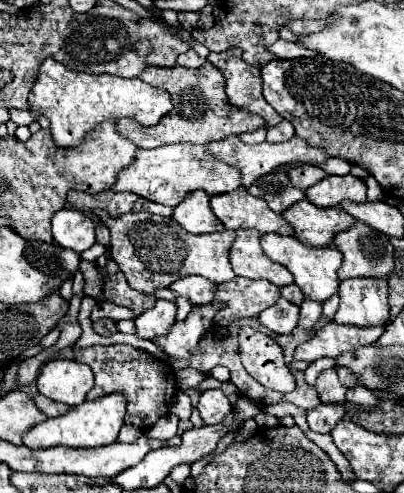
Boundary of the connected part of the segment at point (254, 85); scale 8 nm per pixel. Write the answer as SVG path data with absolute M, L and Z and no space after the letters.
M229 48L219 54L211 52L207 60L225 74L225 92L231 104L263 116L267 120L267 126L281 122L281 116L265 102L261 94L261 86L263 86L261 72L251 68L241 58L241 54L243 52L239 52L239 48Z

